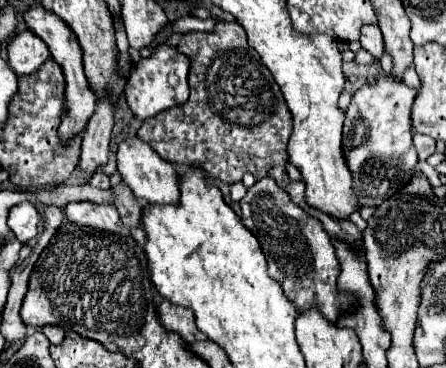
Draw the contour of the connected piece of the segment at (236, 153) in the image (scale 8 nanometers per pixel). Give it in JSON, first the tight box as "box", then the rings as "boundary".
{"box":[138,22,362,252],"boundary":[[[218,22],[212,32],[184,34],[176,48],[190,58],[190,98],[180,106],[144,120],[138,136],[164,160],[184,166],[196,164],[226,184],[240,182],[246,172],[254,174],[256,180],[272,176],[294,204],[322,222],[332,238],[350,244],[354,252],[362,252],[362,232],[350,220],[334,220],[310,208],[304,200],[306,186],[302,180],[292,182],[286,176],[286,144],[292,132],[292,116],[270,70],[264,68],[258,52],[248,46],[244,28],[238,22]]]}

